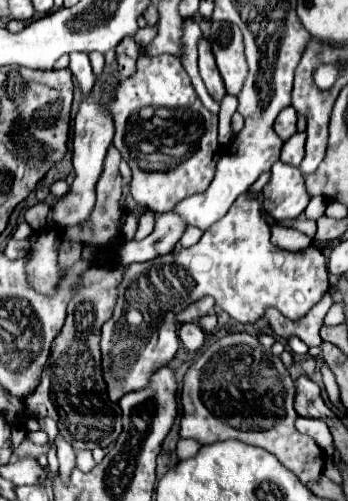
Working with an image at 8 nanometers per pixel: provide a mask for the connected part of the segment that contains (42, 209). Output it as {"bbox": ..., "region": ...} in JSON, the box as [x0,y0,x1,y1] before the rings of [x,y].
{"bbox":[25,202,49,232],"region":[[[39,202],[39,204],[31,206],[31,208],[25,212],[25,220],[27,220],[27,224],[37,232],[37,230],[41,230],[41,228],[45,226],[47,214],[49,214],[49,204]]]}

